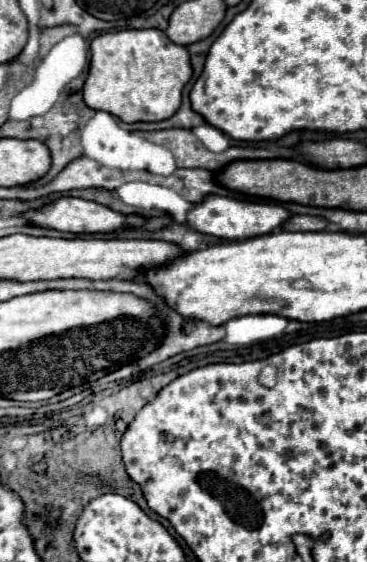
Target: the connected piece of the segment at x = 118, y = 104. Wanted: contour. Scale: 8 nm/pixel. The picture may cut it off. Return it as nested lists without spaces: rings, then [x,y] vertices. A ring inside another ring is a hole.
[[[163,30],[107,32],[91,40],[91,64],[83,98],[89,108],[105,110],[123,122],[159,122],[179,110],[181,92],[189,78],[191,62],[187,48],[171,42]]]

